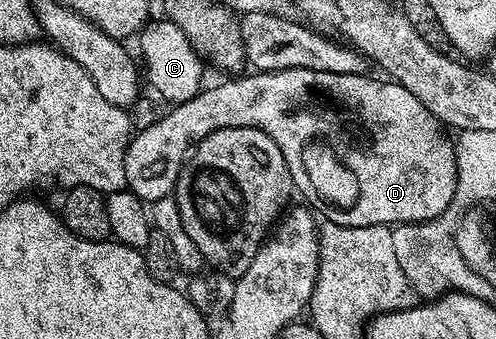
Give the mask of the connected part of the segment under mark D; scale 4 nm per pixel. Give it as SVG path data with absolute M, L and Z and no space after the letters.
M306 68L265 70L225 77L228 78L225 82L209 90L201 88L192 99L175 103L169 114L162 115L145 130L137 129L133 133L128 139L124 161L126 187L146 204L169 197L176 189L186 152L191 151L200 139L210 136L215 130L249 126L266 132L266 136L278 144L288 165L295 193L301 194L305 198L301 199L327 221L362 228L363 225L391 227L399 223L434 220L454 200L458 168L453 139L448 139L449 131L444 123L428 111L426 104L422 104L414 92L406 92L406 88L397 82L372 77L368 74L314 72Z

